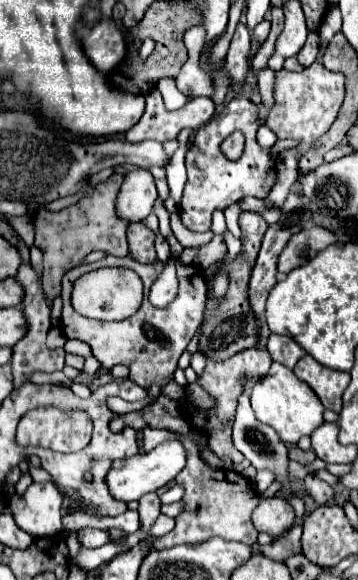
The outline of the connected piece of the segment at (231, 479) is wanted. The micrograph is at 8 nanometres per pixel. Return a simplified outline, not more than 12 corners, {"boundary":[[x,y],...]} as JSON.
{"boundary":[[184,437],[188,465],[176,483],[186,511],[154,549],[214,535],[256,543],[250,515],[260,503],[236,471],[200,459],[208,437]]}

